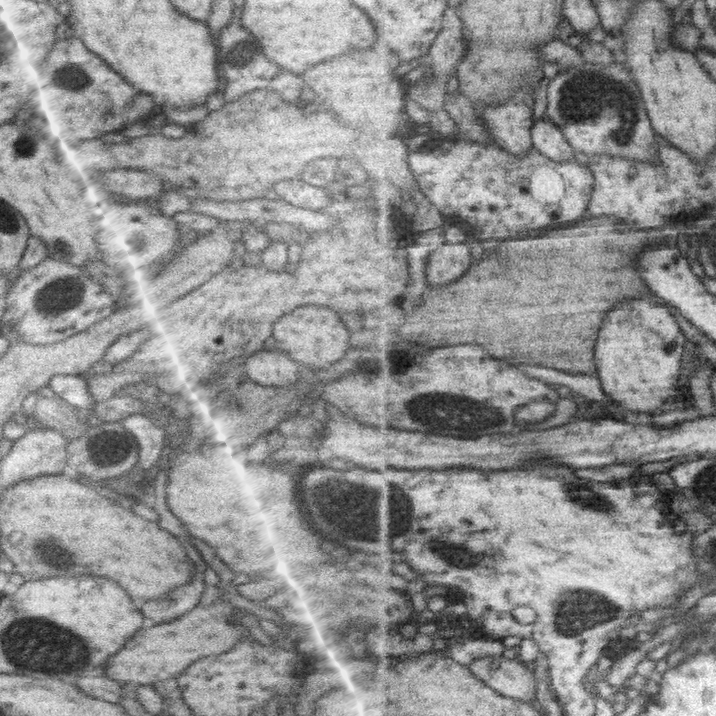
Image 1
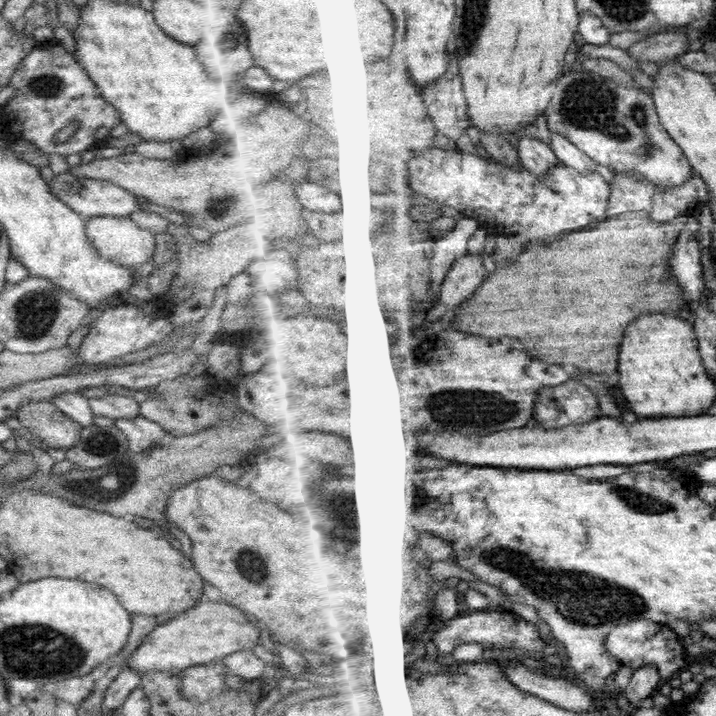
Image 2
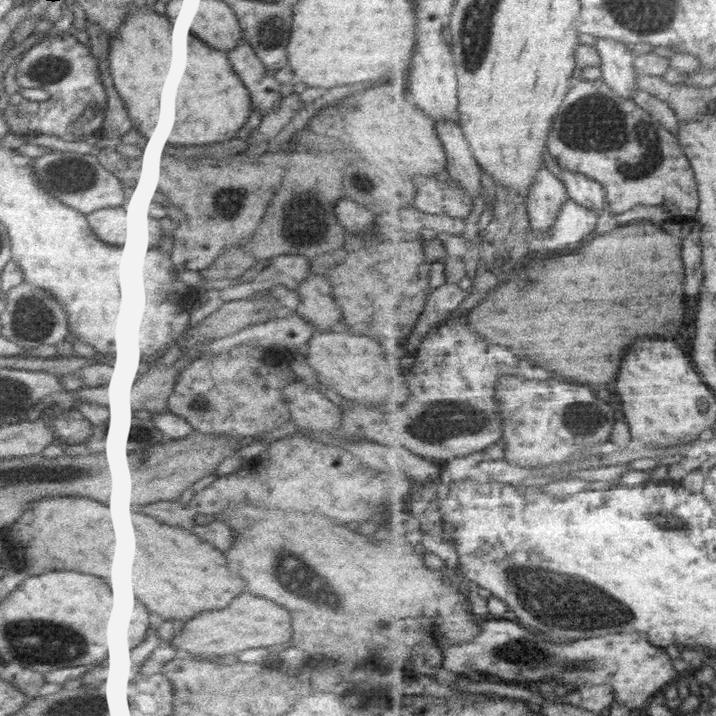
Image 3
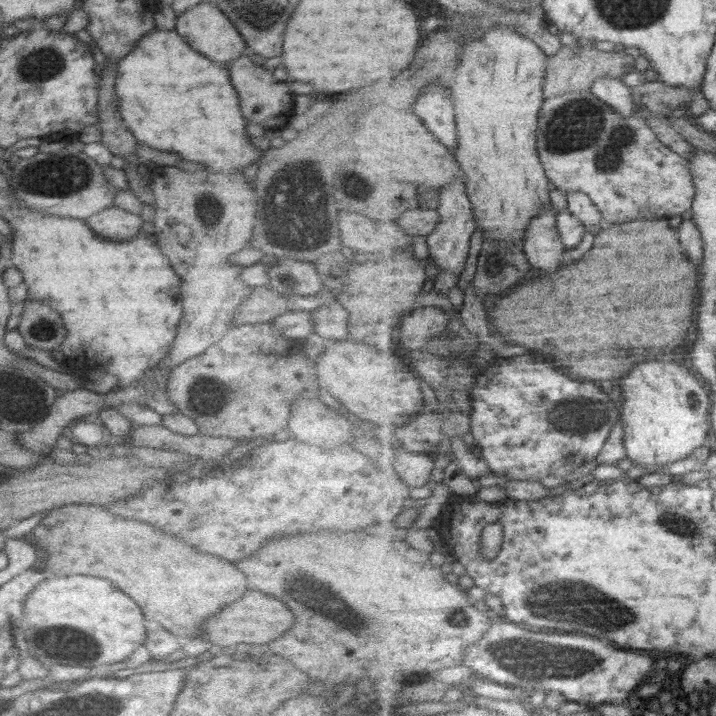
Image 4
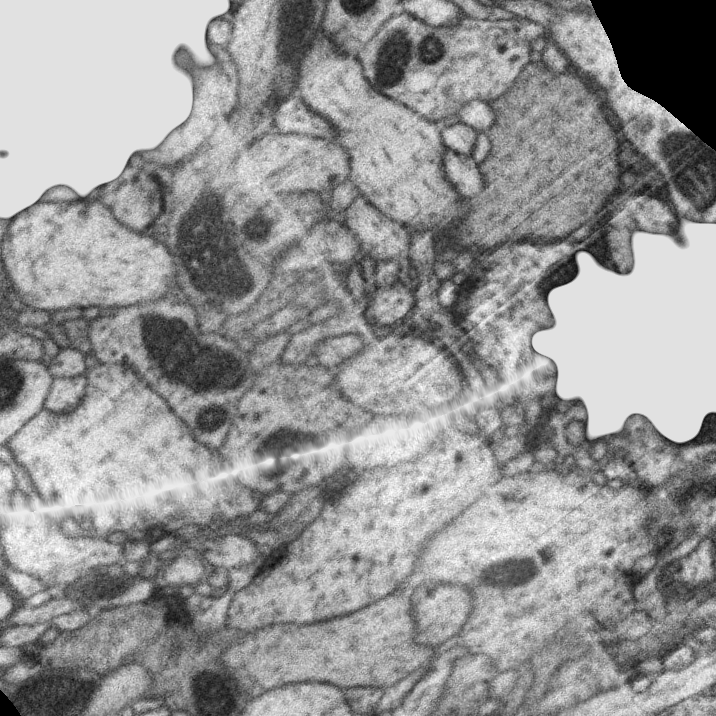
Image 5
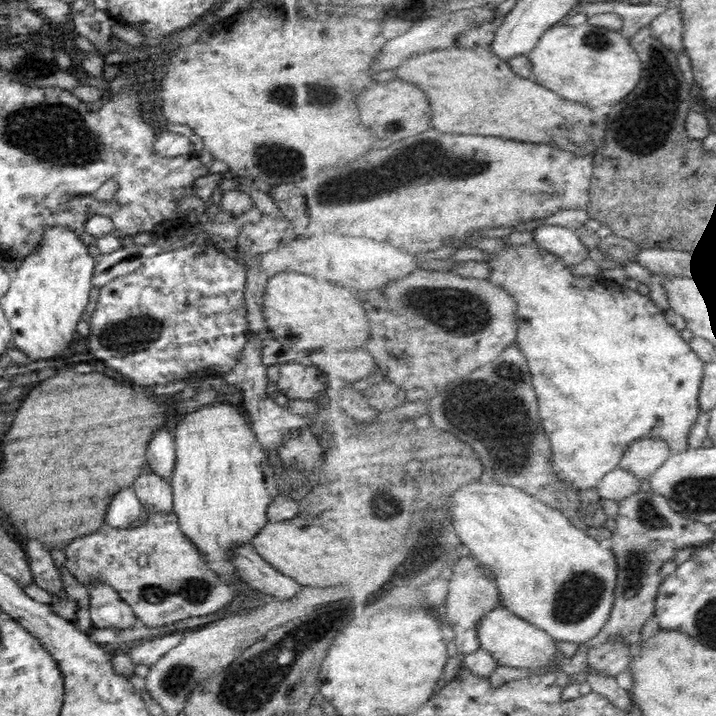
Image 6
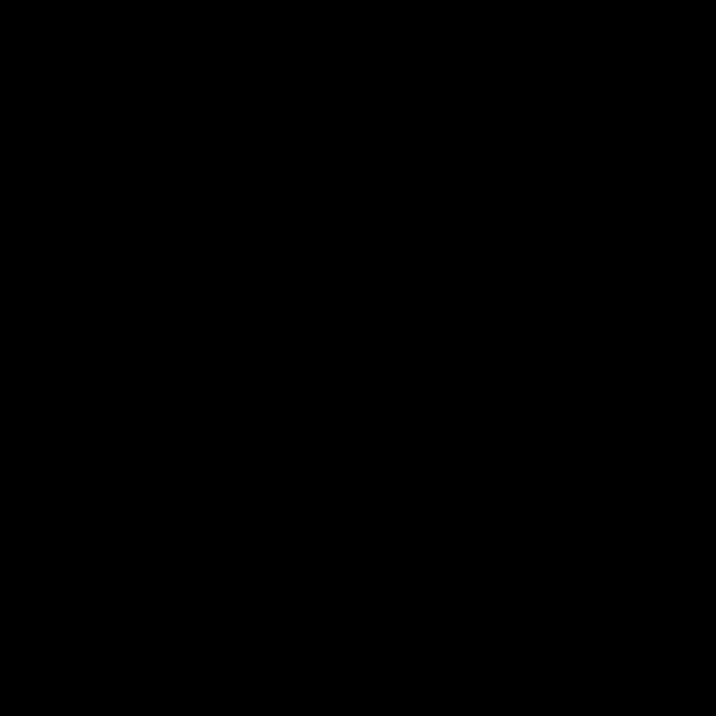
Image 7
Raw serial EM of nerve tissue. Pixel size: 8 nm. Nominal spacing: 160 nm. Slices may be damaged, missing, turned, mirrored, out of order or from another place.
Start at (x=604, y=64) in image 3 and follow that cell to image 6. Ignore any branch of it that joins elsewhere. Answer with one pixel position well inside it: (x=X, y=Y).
(x=106, y=610)

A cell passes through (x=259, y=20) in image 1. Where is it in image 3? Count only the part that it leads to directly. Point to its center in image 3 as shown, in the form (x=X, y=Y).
(x=342, y=35)

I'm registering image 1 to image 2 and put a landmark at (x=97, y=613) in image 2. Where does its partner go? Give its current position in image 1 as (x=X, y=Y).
(x=107, y=610)

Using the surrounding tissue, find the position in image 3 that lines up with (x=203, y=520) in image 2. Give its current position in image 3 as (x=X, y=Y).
(x=229, y=512)

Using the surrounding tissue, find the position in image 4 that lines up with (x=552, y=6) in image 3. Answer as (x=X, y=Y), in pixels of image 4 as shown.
(x=536, y=4)

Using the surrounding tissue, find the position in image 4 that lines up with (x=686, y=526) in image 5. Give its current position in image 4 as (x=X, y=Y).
(x=528, y=681)

